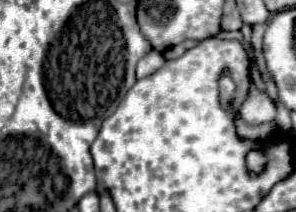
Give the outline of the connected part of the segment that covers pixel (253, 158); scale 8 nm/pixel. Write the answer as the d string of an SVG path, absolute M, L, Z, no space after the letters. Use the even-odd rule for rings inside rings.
M252 150L252 152L248 154L246 162L248 162L248 168L250 168L250 170L258 172L258 170L264 168L264 164L266 164L266 156L264 156L260 150Z

